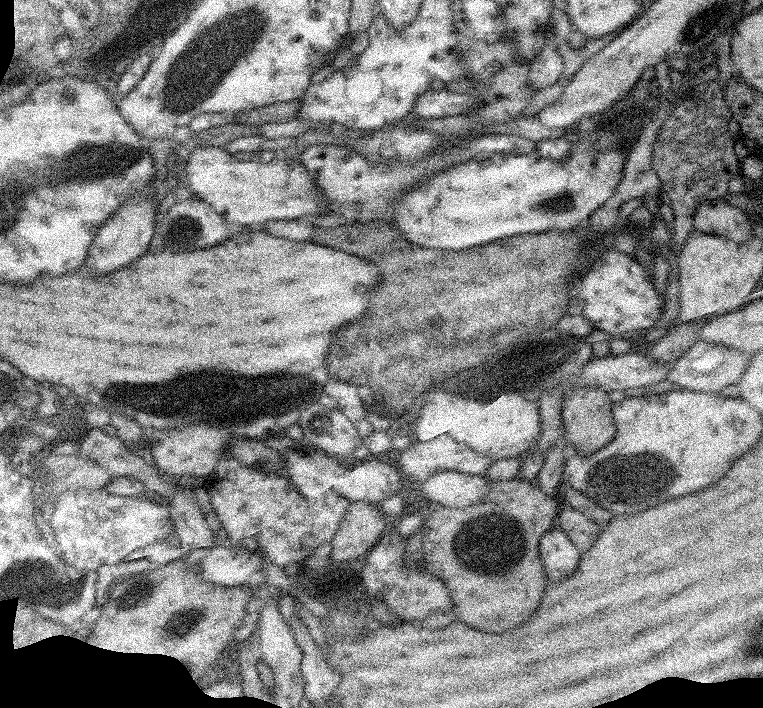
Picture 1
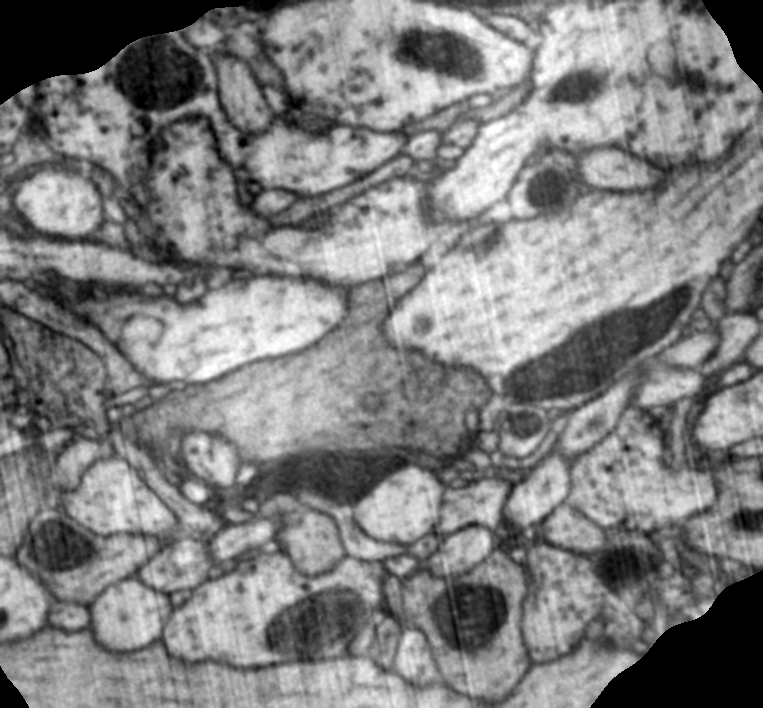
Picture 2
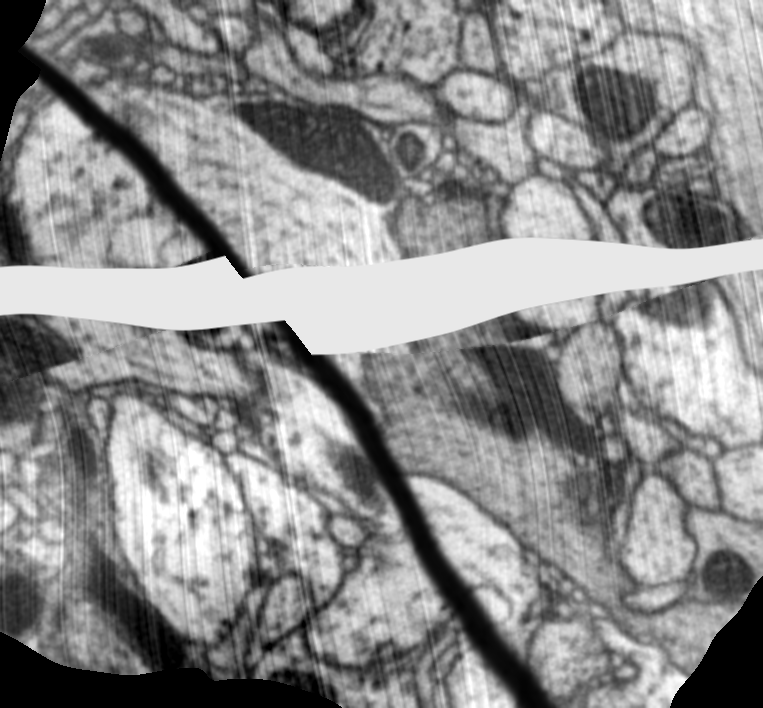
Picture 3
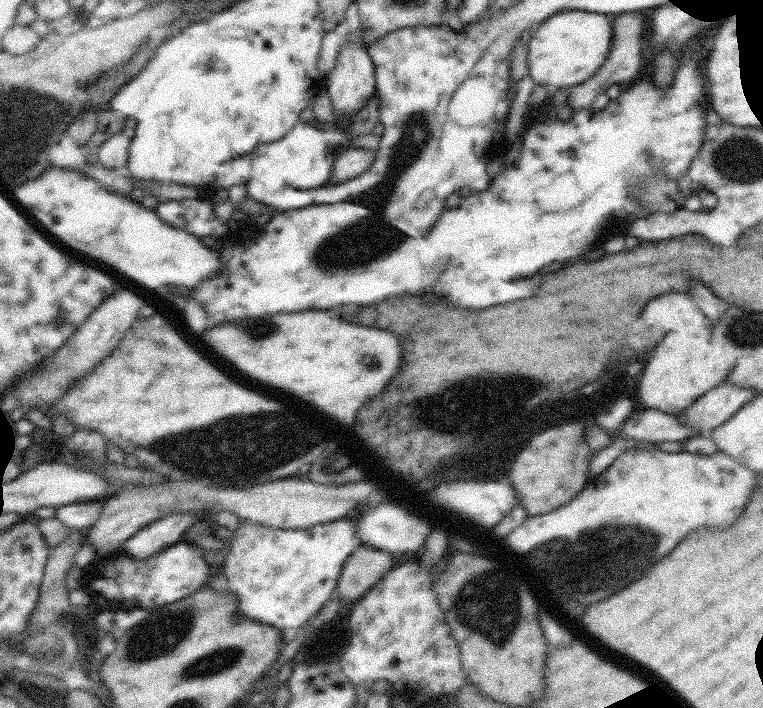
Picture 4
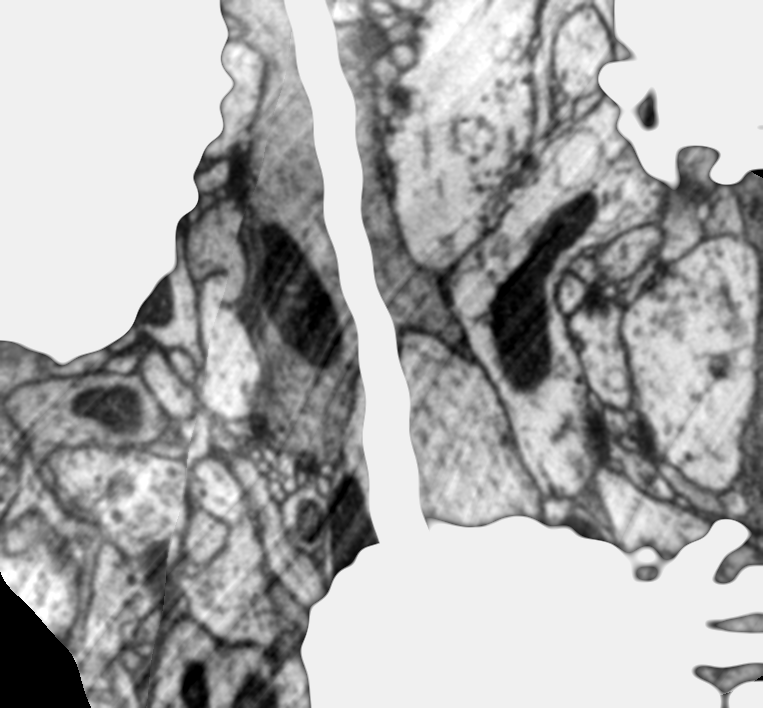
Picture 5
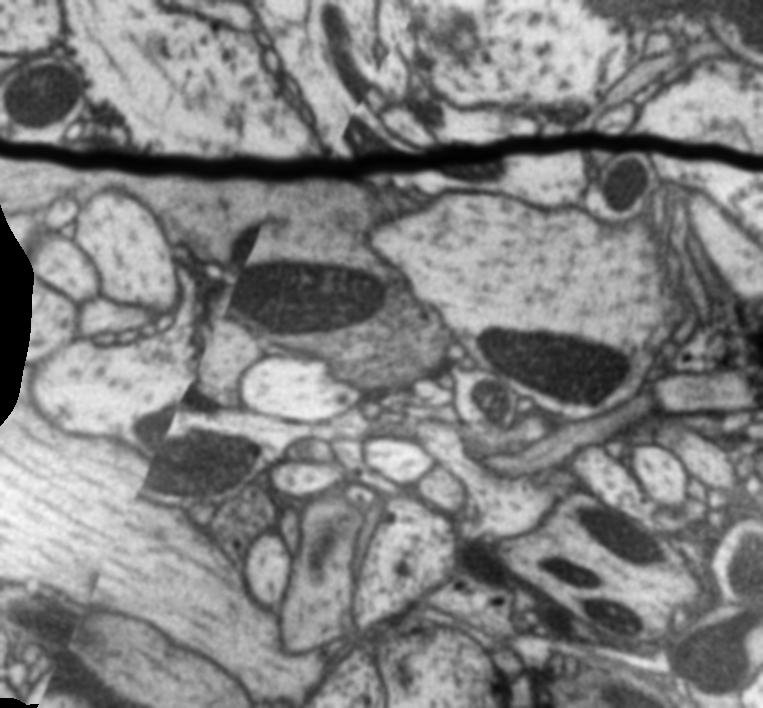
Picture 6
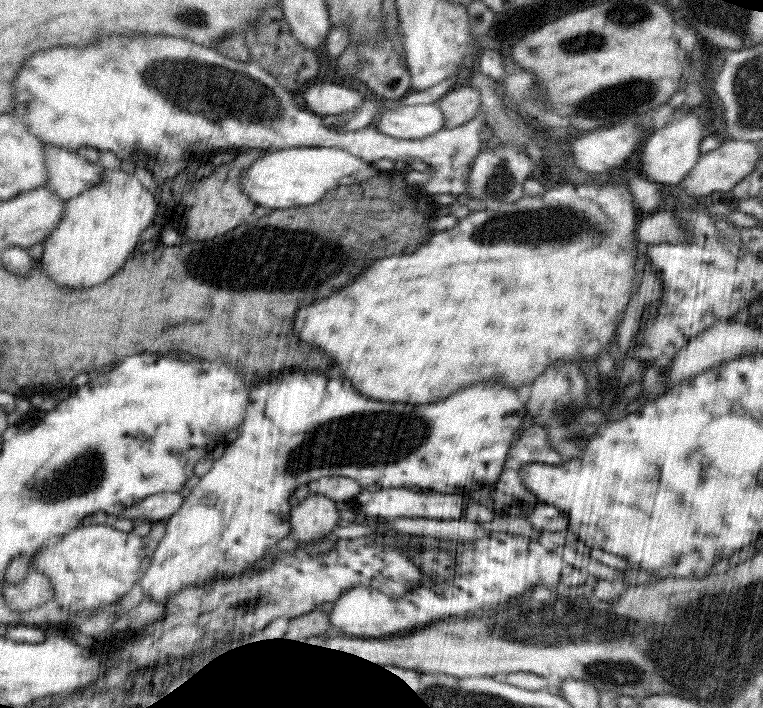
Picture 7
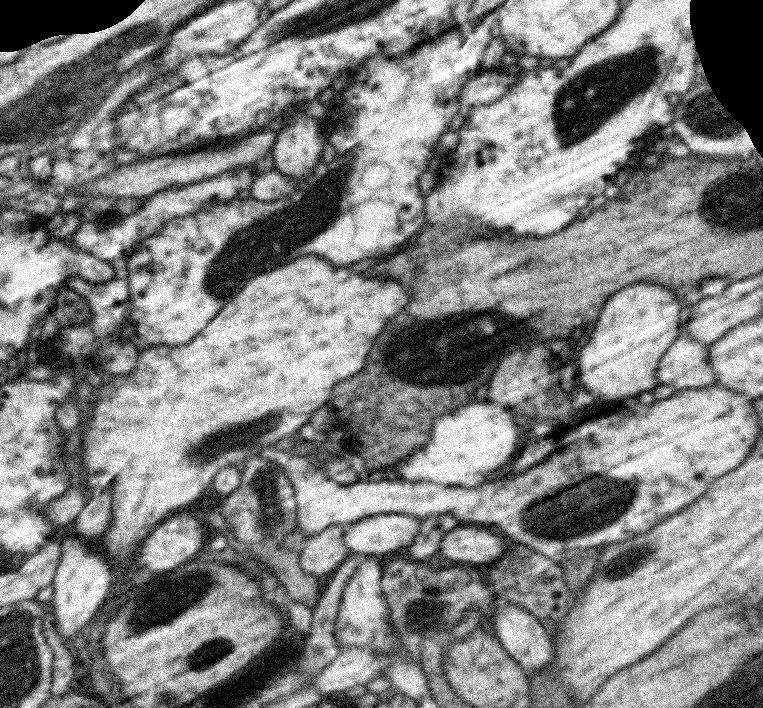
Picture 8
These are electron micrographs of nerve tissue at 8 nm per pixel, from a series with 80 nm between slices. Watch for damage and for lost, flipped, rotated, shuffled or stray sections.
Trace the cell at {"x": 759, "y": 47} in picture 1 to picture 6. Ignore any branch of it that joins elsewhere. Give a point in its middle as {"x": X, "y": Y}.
{"x": 21, "y": 13}

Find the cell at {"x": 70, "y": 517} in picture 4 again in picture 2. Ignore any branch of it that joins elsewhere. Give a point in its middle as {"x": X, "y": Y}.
{"x": 736, "y": 332}

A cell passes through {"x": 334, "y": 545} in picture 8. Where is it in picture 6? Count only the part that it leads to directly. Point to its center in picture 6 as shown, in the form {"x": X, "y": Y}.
{"x": 446, "y": 495}

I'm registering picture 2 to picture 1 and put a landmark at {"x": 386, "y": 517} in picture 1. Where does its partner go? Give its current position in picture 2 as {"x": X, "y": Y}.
{"x": 544, "y": 532}

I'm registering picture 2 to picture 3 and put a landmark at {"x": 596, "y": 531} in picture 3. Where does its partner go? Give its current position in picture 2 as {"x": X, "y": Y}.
{"x": 163, "y": 458}

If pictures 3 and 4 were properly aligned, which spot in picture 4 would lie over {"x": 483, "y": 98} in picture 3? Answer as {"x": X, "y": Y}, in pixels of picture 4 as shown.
{"x": 391, "y": 526}

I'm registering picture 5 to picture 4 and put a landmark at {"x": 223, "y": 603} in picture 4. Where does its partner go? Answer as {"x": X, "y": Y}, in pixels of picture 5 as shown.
{"x": 246, "y": 666}

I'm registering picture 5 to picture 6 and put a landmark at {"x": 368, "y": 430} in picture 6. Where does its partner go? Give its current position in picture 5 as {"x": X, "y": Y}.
{"x": 223, "y": 445}

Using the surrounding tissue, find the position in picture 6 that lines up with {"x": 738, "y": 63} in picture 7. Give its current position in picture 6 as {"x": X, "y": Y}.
{"x": 734, "y": 592}

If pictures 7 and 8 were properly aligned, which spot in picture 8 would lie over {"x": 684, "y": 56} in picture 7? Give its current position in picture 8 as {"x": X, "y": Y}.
{"x": 97, "y": 675}

